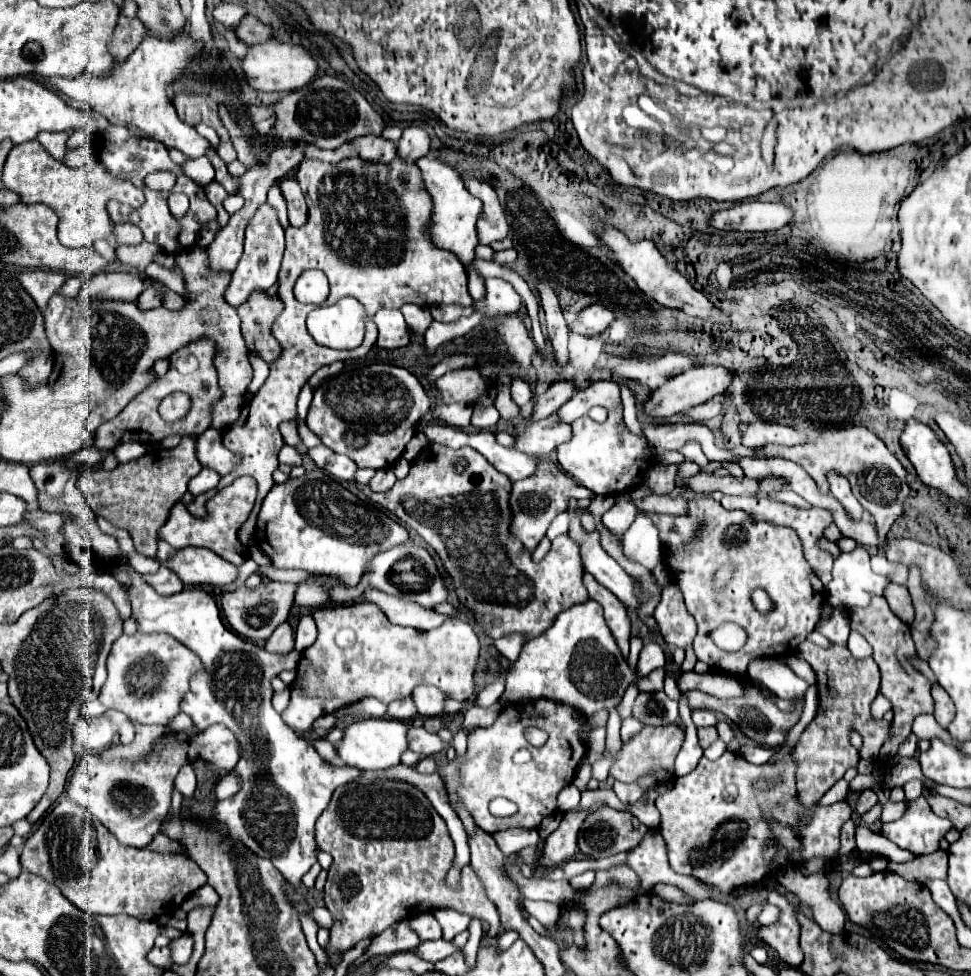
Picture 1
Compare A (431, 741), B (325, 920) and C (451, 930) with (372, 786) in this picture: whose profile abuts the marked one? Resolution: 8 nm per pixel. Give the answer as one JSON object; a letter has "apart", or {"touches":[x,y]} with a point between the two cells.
{"A":"apart","B":{"touches":[331,913]},"C":{"touches":[452,909]}}

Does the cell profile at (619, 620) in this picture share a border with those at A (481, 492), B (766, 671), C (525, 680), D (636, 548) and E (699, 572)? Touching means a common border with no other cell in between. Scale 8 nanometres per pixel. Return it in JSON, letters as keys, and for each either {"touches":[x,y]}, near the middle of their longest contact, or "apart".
{"A":{"touches":[585,586]},"B":"apart","C":{"touches":[609,628]},"D":"apart","E":"apart"}

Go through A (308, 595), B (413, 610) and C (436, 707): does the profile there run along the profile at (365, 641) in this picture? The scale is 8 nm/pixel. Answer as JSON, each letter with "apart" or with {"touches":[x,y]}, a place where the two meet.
{"A":{"touches":[319,606]},"B":{"touches":[402,625]},"C":{"touches":[431,685]}}

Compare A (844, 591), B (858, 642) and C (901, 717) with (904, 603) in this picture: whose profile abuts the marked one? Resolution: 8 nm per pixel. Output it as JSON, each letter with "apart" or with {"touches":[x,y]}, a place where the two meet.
{"A":{"touches":[884,589]},"B":"apart","C":{"touches":[894,612]}}

